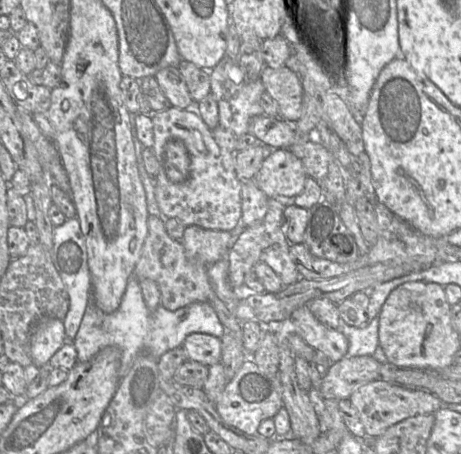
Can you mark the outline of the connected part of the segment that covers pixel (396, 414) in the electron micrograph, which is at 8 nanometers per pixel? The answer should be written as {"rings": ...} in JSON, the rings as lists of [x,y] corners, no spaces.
{"rings":[[[374,380],[362,385],[351,394],[349,400],[356,408],[368,438],[379,437],[389,427],[409,417],[435,414],[440,408],[444,407],[442,401],[430,392],[406,388],[384,380]]]}

